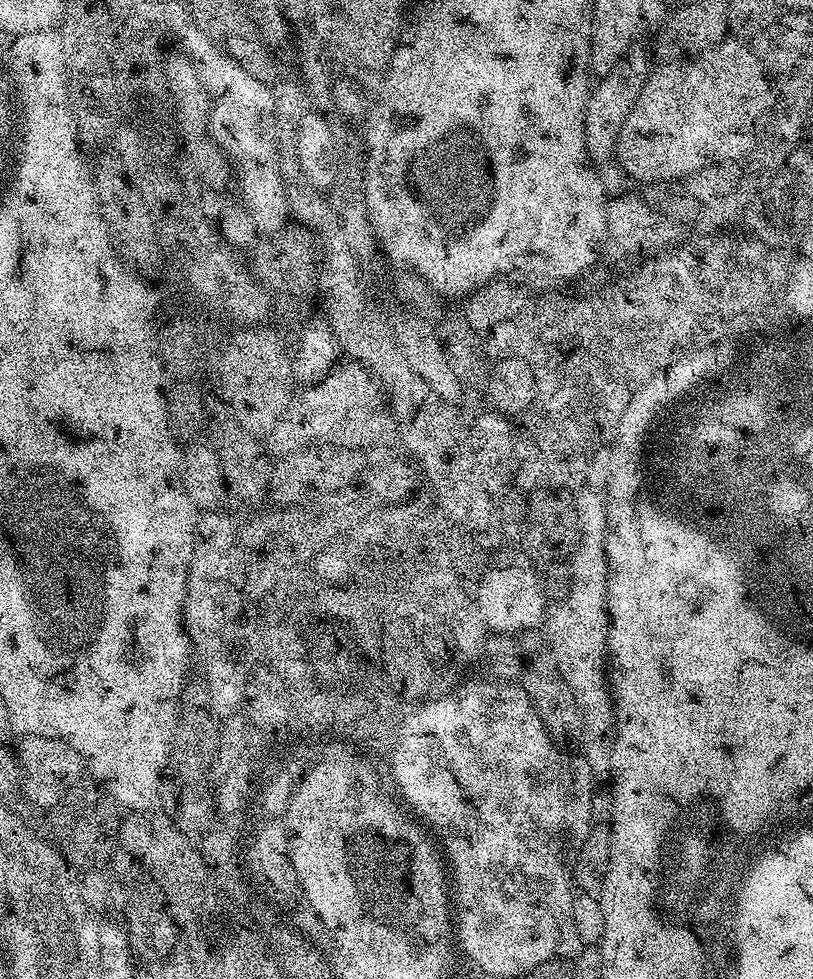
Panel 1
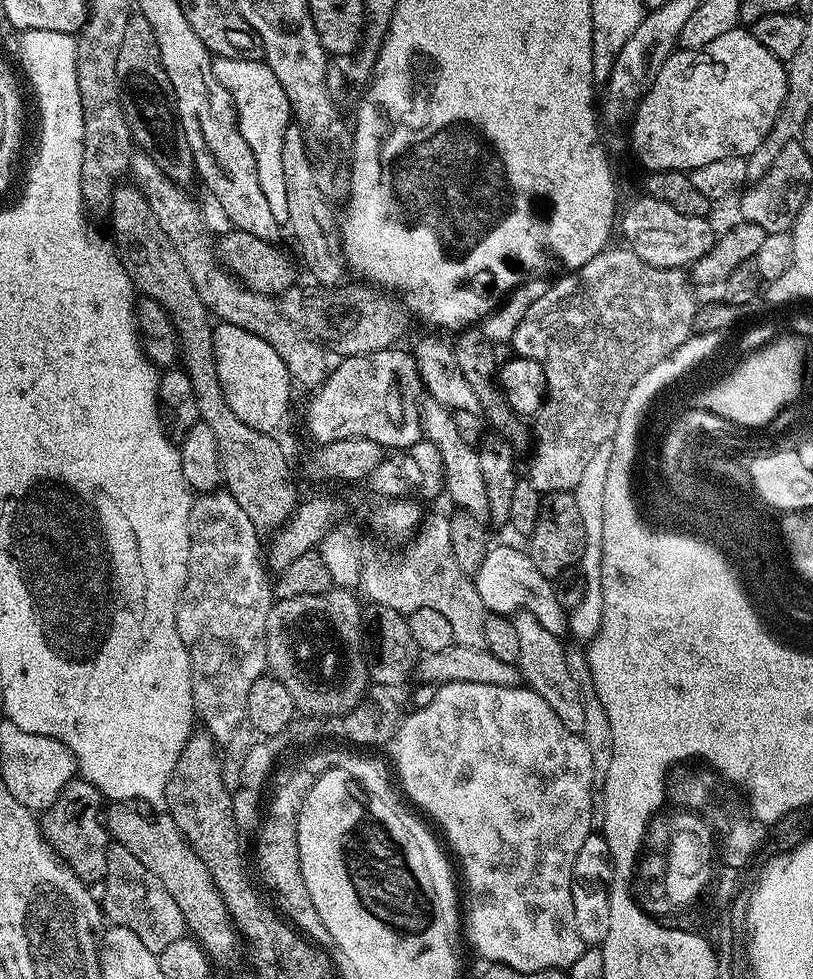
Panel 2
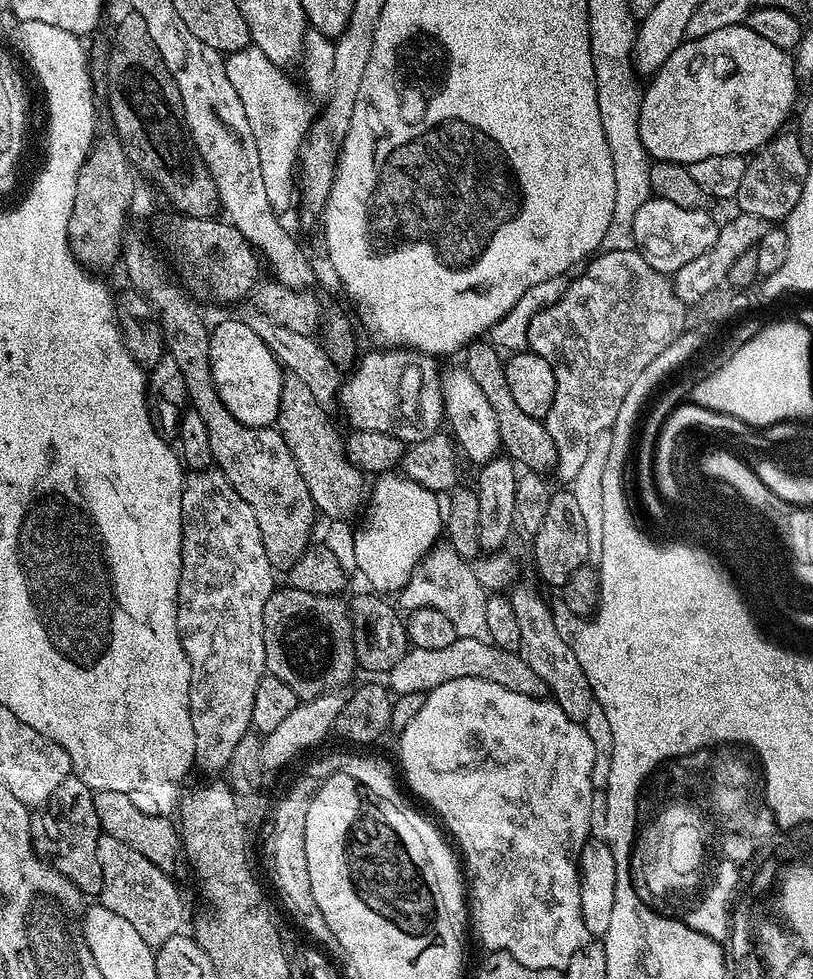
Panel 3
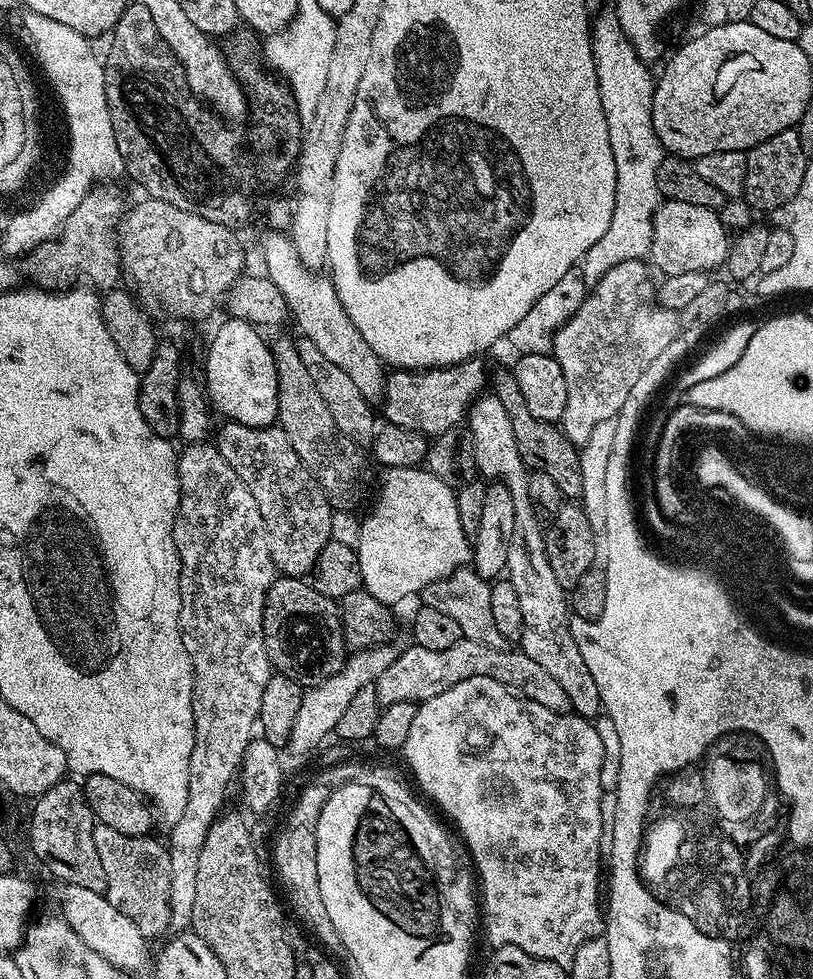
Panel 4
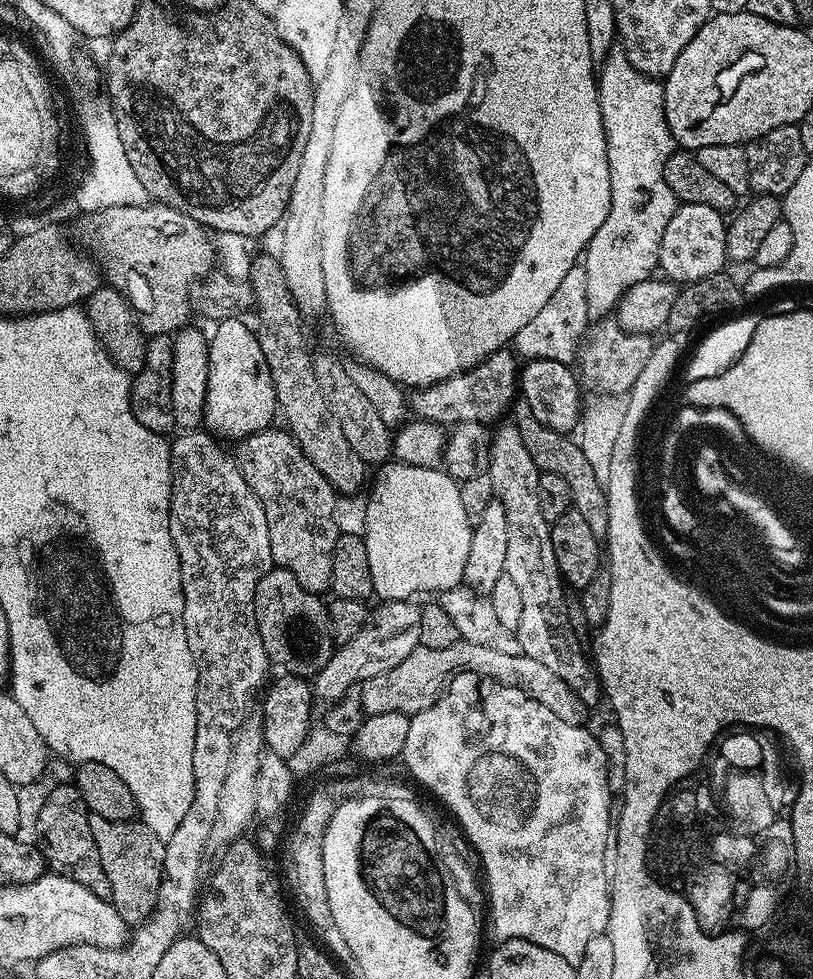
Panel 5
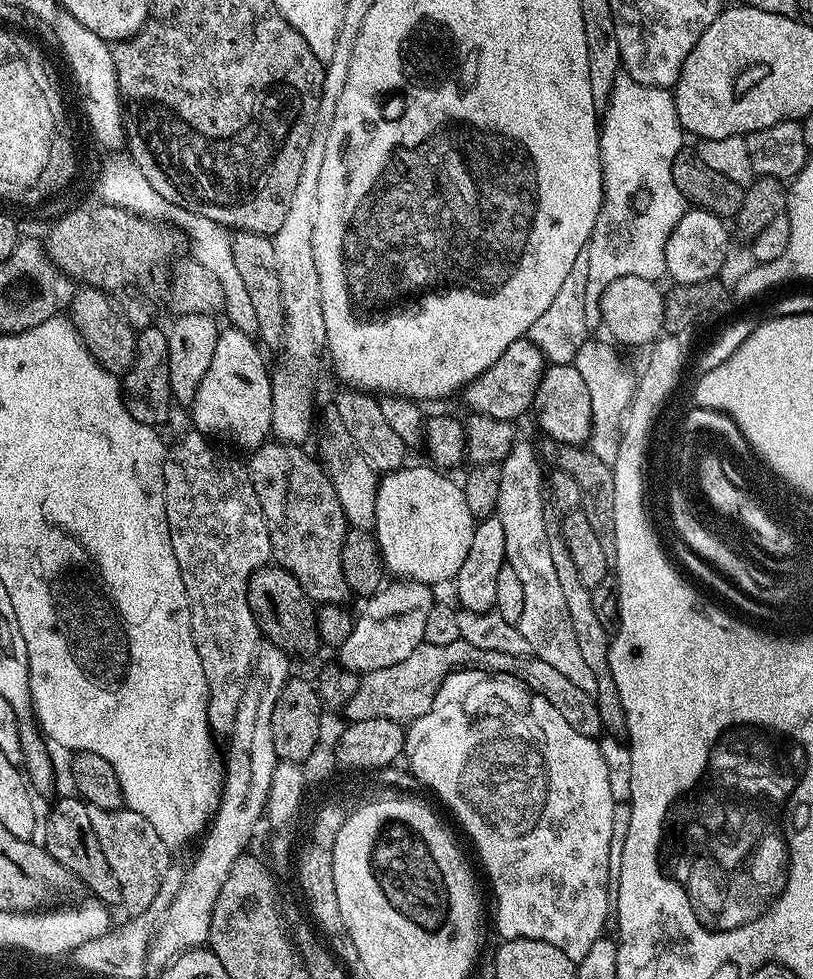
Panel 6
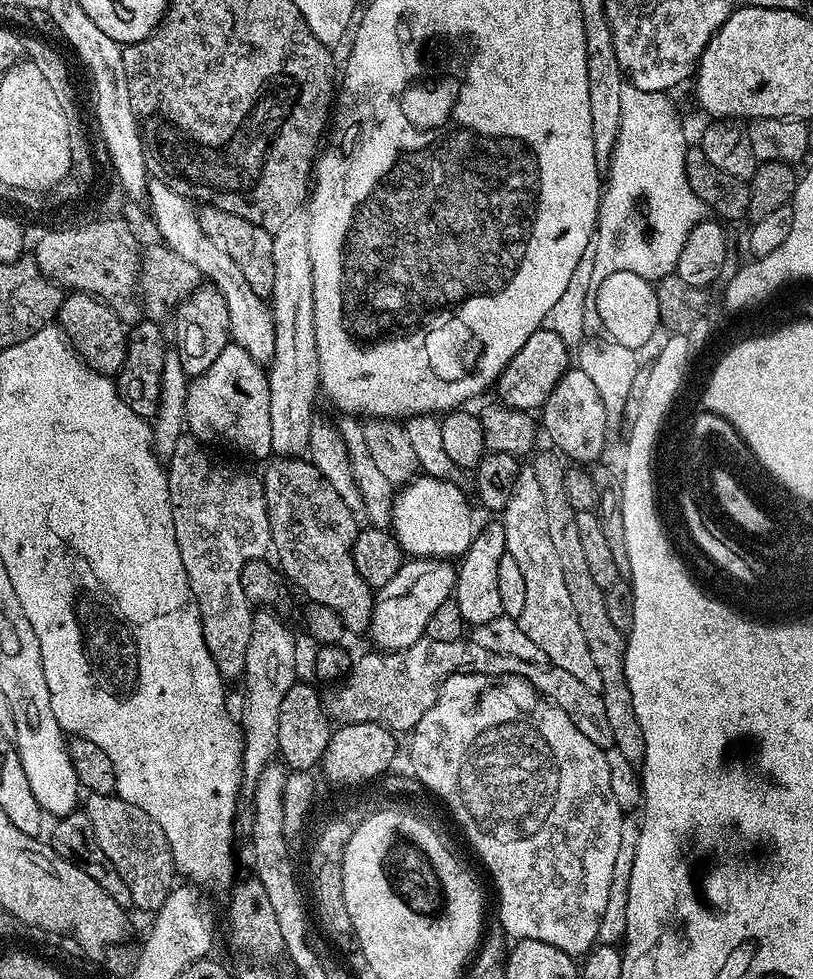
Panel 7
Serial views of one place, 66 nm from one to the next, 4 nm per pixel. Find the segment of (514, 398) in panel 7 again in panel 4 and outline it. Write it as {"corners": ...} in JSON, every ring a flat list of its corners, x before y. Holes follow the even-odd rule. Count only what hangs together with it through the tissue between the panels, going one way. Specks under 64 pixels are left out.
{"corners":[[473,358,454,364,451,368,393,371,384,386,383,419,389,424,423,432,429,438,441,436,446,430,456,428,459,420,461,423,465,419,472,401,489,387,490,372,489,369,484,369,482,361,483,359]]}

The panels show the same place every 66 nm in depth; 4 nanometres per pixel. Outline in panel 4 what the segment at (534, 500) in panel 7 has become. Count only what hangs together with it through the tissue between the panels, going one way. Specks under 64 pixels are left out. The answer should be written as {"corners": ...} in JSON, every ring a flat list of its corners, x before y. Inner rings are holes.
{"corners":[[481,394,472,401,466,413,467,424,466,432,472,437,477,473,489,481,505,484,510,490,510,498,514,498,514,538,510,538,508,547,506,576,514,590,518,590,518,603,522,606,519,647,527,656,534,658,550,678,558,681,566,698,570,698,570,709,575,715,595,718,602,712,598,686,582,658,580,641,571,637,568,625,570,604,565,588,558,578,554,578,554,570,550,570,550,558,546,558,545,529,542,520,540,524,536,505,528,496,530,471,518,452,510,417,497,396]]}

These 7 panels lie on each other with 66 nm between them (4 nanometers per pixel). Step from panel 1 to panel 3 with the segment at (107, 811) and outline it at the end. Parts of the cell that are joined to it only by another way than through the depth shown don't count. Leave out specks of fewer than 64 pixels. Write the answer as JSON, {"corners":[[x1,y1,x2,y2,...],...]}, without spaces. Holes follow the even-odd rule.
{"corners":[[75,774,61,782,46,798,46,802,32,812,32,845,37,856,44,860,62,878,74,882,81,894,99,897,102,890,102,866,98,863,98,838,102,835,98,814,94,814,92,789]]}

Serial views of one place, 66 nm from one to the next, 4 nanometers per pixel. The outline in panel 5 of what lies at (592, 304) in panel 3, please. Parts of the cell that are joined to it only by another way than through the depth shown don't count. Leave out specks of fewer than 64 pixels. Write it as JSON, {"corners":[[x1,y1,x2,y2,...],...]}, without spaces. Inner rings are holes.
{"corners":[[600,318,583,335,578,351,579,371,582,376,584,371,583,379,588,379,600,394,627,394,638,382,638,374,642,374,642,366,646,366,653,347,651,335,630,333,616,318]]}

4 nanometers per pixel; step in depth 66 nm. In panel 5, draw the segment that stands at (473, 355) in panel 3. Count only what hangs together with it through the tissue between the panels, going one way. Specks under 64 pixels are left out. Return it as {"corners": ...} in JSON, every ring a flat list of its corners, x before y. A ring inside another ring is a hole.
{"corners":[[517,399,512,407,513,423,516,425,519,434,522,435,522,442,530,453,530,458,538,466,541,472,558,473,565,478,566,484,570,486,573,509,582,514,582,518,589,523,596,540,605,541,608,537,609,514,608,497,603,483,597,479,586,454,583,453,579,441,563,432,554,431,548,426,542,425,533,416,530,404]]}

